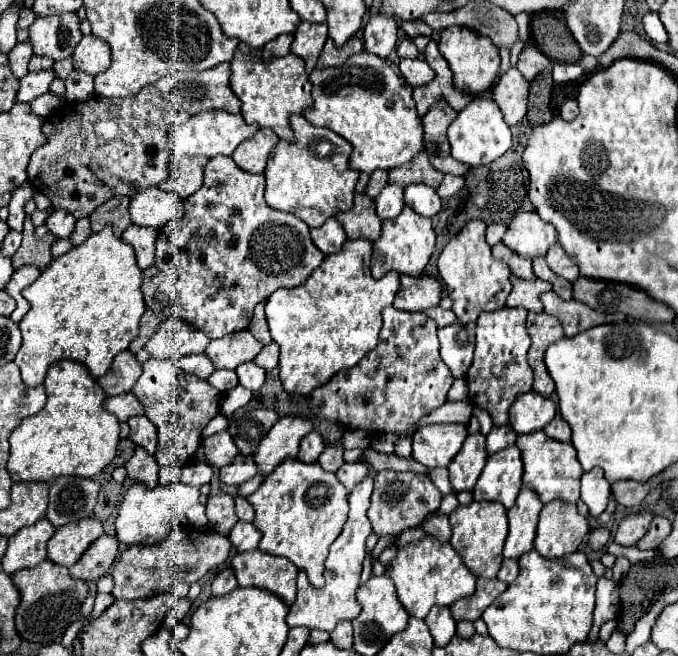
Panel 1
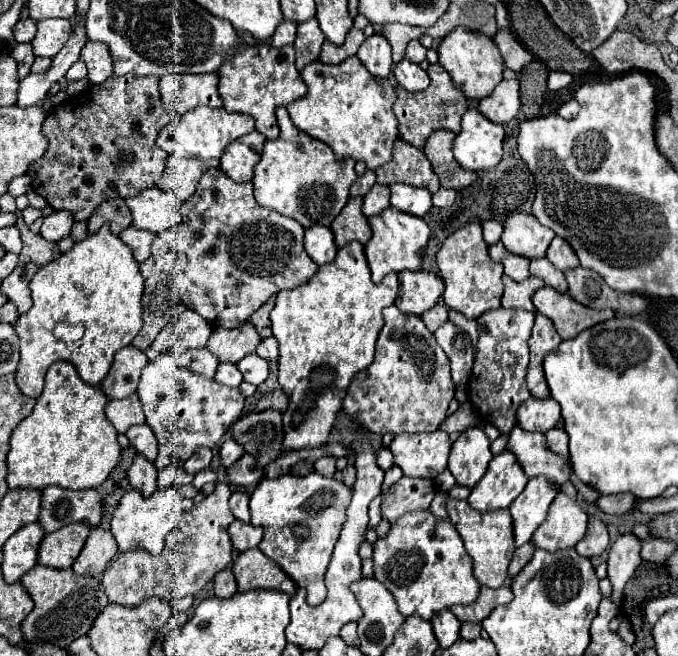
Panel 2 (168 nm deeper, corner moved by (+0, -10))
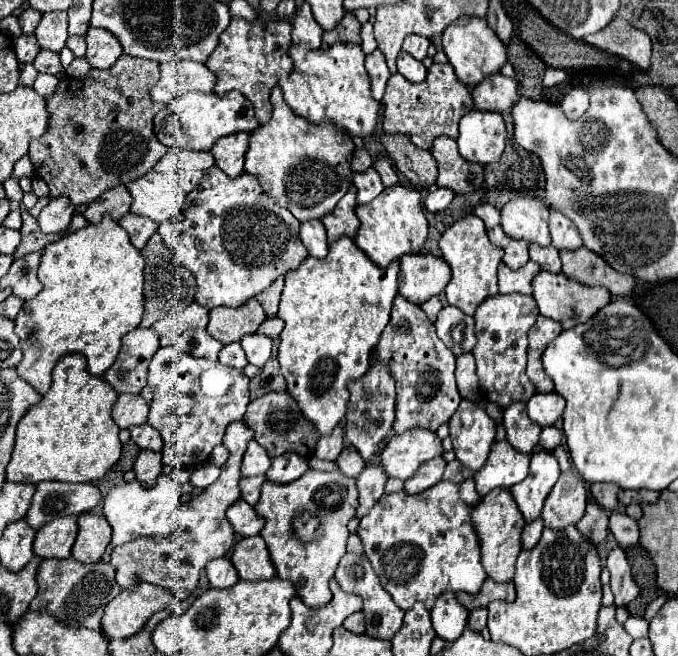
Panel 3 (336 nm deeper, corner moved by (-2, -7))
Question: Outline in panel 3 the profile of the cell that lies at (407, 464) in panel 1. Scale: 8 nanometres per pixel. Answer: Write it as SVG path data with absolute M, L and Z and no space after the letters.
M496 488L494 492L488 492L482 502L474 506L472 520L480 538L482 566L486 574L496 582L510 582L514 576L514 562L522 550L522 528L526 524L510 490Z

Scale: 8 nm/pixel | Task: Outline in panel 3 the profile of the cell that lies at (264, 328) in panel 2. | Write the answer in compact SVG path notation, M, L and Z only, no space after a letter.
M284 276L278 278L278 280L274 280L274 286L266 288L266 292L260 292L260 294L256 296L256 300L258 300L258 302L264 306L264 310L266 310L266 316L276 316L282 288L284 288Z

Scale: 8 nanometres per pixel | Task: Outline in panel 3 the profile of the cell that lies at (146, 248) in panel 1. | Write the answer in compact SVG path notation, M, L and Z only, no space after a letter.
M128 212L126 216L122 216L120 226L128 232L130 242L132 242L138 250L142 250L142 248L146 246L148 238L150 238L152 232L156 232L156 228L158 228L158 224L152 222L150 218L138 216L138 214L132 214L132 212Z

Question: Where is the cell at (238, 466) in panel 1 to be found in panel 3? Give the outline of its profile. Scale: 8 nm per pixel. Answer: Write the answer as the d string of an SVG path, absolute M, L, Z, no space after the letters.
M250 440L248 450L244 452L244 460L242 460L242 476L266 474L268 468L270 468L270 458L266 450L256 440Z

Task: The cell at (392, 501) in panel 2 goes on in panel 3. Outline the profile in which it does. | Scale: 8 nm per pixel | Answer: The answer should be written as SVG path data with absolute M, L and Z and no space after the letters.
M436 456L434 460L428 460L426 464L422 464L422 468L418 468L418 472L410 480L406 480L404 490L408 494L414 494L414 492L422 492L422 490L438 484L442 480L444 468L446 468L446 462L444 462L442 456Z

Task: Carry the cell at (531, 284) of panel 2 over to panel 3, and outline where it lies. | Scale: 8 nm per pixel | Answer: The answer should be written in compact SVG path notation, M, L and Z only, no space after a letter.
M532 260L526 262L518 270L510 270L506 264L500 264L498 266L498 288L500 288L500 294L510 294L510 292L532 294L530 282L538 272L540 272L540 268Z

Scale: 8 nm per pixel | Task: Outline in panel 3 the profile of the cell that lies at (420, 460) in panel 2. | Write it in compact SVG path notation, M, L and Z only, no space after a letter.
M414 428L404 434L392 436L382 448L378 462L388 478L408 480L418 466L434 456L442 454L442 442L436 432L426 428Z

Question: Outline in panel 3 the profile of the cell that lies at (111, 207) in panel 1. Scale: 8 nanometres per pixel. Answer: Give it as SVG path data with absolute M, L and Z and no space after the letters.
M116 186L106 190L98 200L94 200L86 208L84 216L90 224L98 224L102 214L110 214L114 220L120 220L130 210L130 204L132 204L132 196L126 190L126 186Z

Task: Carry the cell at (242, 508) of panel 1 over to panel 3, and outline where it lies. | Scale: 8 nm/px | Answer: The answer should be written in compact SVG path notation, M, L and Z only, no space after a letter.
M252 476L252 478L242 478L240 488L242 488L242 500L246 500L250 506L254 506L260 498L260 488L264 484L266 476Z

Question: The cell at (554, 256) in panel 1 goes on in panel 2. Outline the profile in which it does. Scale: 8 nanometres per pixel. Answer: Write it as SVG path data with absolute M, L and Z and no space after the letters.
M554 237L552 245L546 251L546 259L554 263L554 267L560 271L568 271L578 265L576 253L572 251L572 247L568 247L568 243L562 237Z

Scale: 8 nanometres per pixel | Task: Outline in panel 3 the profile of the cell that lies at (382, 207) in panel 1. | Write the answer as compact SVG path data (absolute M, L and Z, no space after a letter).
M368 168L366 172L354 172L352 180L358 188L358 204L372 202L384 190L384 184L374 168Z

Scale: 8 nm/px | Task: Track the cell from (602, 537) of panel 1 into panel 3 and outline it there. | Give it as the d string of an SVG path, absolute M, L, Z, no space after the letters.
M594 502L586 504L586 512L582 516L582 520L578 520L576 528L594 544L602 544L606 542L608 536L608 512L604 508L600 508Z

